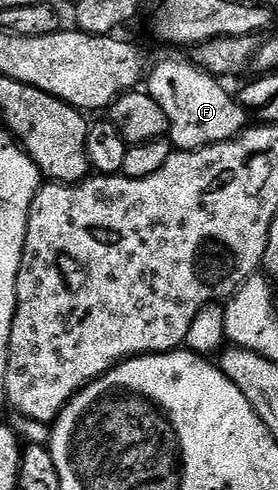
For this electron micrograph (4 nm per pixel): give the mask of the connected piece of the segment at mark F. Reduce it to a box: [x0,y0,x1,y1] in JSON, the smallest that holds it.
[146,58,246,150]

